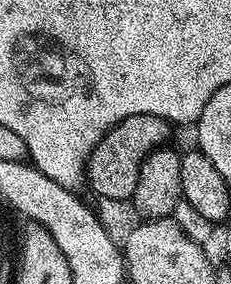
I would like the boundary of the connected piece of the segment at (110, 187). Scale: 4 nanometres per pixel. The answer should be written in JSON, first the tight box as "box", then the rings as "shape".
{"box":[86,115,172,200],"shape":[[[137,115],[120,121],[92,149],[90,162],[86,165],[88,187],[95,191],[98,199],[120,198],[133,200],[136,181],[140,181],[140,165],[154,151],[159,150],[170,139],[172,124],[169,119],[156,115]]]}

